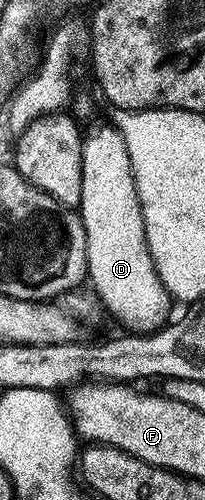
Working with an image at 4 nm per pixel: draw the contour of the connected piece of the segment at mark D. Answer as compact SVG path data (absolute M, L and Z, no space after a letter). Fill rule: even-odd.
M114 124L95 125L91 130L86 130L81 199L77 212L83 218L85 227L87 277L98 304L102 308L104 305L127 328L124 330L132 334L155 332L168 320L167 312L173 306L173 298L161 283L157 267L149 255L129 151Z

